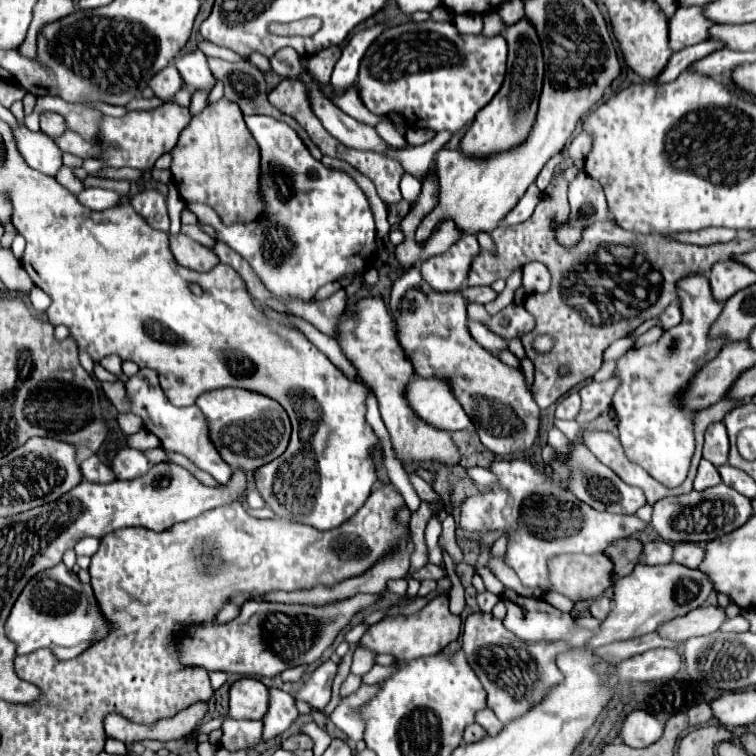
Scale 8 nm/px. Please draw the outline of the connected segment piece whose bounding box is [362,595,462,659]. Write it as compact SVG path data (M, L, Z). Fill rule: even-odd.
M438 595L436 599L428 601L418 613L410 617L394 617L394 619L382 619L380 623L372 625L372 631L364 635L362 641L366 641L366 647L370 647L376 653L388 653L396 659L416 659L416 657L428 657L440 653L448 643L456 641L460 635L460 617L452 615L448 611L448 597Z

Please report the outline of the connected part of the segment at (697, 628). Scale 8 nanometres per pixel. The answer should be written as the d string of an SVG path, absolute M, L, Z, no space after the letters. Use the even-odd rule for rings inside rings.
M702 605L696 611L682 615L680 619L672 619L672 623L664 623L664 627L660 627L660 631L656 633L664 639L684 643L690 637L710 635L712 631L718 631L724 621L726 621L726 615L720 607Z

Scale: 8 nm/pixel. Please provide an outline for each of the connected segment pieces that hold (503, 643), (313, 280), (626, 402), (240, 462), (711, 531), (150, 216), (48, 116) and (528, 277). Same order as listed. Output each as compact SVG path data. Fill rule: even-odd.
M472 613L464 621L464 643L462 649L466 653L466 659L474 673L478 675L482 687L488 693L488 707L498 715L502 723L510 723L512 719L518 719L524 711L530 711L544 695L564 679L560 669L556 667L554 659L558 653L568 651L568 645L564 641L558 643L522 643L512 635L500 619L496 619L492 613ZM524 647L524 657L520 657L520 651Z
M252 115L246 117L246 127L250 129L252 137L260 145L262 153L262 175L260 175L260 187L266 201L264 215L248 225L224 225L214 209L208 205L188 205L196 217L198 223L208 223L216 231L216 239L230 245L236 253L240 253L258 273L262 283L280 297L298 297L298 299L312 299L316 291L342 277L344 273L360 273L366 269L366 263L370 265L370 259L374 255L376 259L376 229L374 229L374 217L370 211L370 205L362 193L362 189L342 171L334 171L324 167L320 161L316 161L306 145L300 141L294 129L290 129L286 123L276 121L272 117L260 117Z
M688 275L688 279L680 279L680 283L676 283L676 291L678 291L678 299L682 303L682 321L676 327L672 327L670 331L666 331L656 343L640 347L640 349L632 349L618 359L614 375L620 379L620 387L612 399L612 405L618 415L620 441L622 441L622 447L626 451L628 459L632 459L640 467L644 467L664 487L678 487L686 479L692 451L694 451L694 433L692 433L694 413L682 411L674 403L674 395L680 391L680 387L686 387L688 381L692 379L692 375L706 361L714 359L724 345L724 339L708 337L710 325L718 319L718 315L722 311L722 303L714 301L714 297L712 297L708 277L706 275Z
M224 387L198 397L198 407L210 421L210 439L230 467L254 471L280 457L290 439L290 421L280 403L248 389Z
M720 483L706 491L692 491L688 495L666 497L654 503L652 527L664 541L670 543L704 543L720 535L726 535L752 517L752 503L748 497L740 495L732 487Z
M150 189L144 193L138 193L136 197L132 197L132 207L136 209L136 213L140 213L140 217L152 225L152 229L158 231L168 231L170 223L168 223L168 211L166 211L166 201L164 197Z
M42 113L42 117L40 117L40 129L48 137L60 137L66 131L66 121L58 113Z
M533 261L522 267L522 285L528 294L547 293L550 287L550 273L538 261Z

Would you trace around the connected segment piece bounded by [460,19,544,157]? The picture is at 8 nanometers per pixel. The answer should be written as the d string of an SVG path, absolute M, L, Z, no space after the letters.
M520 19L504 31L504 39L508 41L508 73L502 89L494 95L488 107L480 109L470 129L460 139L460 151L468 157L492 157L500 151L510 151L518 147L524 139L528 139L532 131L532 123L536 121L538 97L542 91L542 75L544 61L542 49L536 35L536 29L528 23L528 19Z

